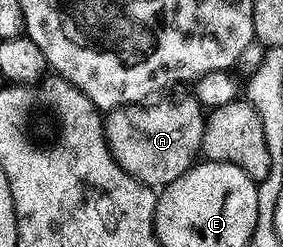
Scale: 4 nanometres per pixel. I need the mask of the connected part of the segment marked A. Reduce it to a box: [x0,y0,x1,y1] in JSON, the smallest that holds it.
[104,92,206,187]

